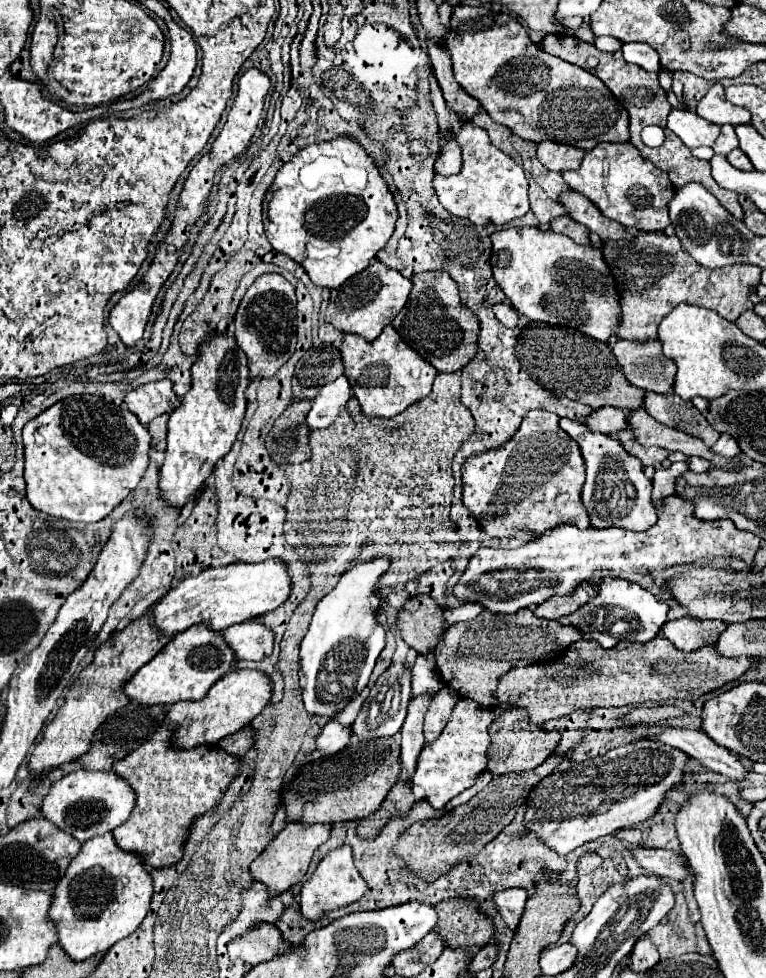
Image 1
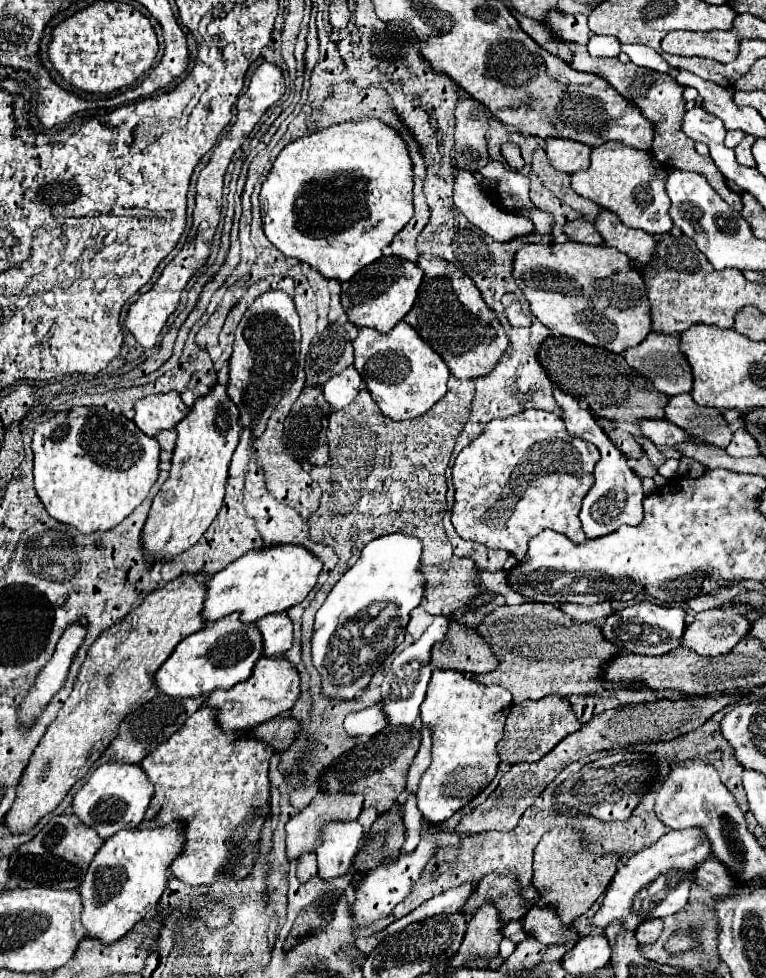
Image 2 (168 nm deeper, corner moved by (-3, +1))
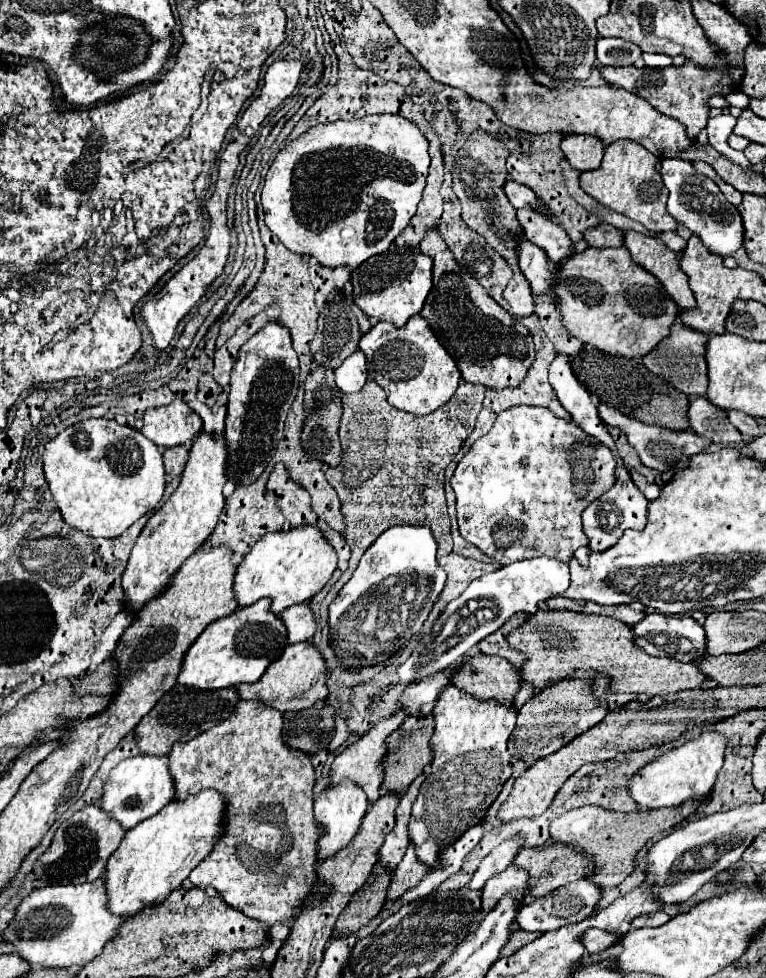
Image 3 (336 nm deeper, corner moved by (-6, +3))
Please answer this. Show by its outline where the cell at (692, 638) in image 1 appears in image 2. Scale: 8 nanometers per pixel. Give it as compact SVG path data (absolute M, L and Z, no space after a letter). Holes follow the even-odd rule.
M734 607L702 611L684 629L684 645L698 655L716 657L728 653L746 633L750 621Z

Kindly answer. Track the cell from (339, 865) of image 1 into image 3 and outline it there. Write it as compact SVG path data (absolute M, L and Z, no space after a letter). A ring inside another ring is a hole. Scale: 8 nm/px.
M345 779L337 785L321 789L317 793L313 805L315 805L315 819L317 819L319 827L323 829L323 835L319 837L319 859L325 861L327 857L335 855L339 849L347 847L349 841L355 837L355 833L359 829L359 823L361 823L363 815L367 813L369 801L365 797L365 791L359 785Z

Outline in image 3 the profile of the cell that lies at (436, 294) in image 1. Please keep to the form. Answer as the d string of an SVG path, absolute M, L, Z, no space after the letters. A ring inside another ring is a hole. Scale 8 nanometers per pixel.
M437 229L427 231L419 247L433 259L433 289L421 315L429 321L439 343L455 359L463 379L489 389L519 387L535 361L535 345L529 329L523 327L519 319L511 317L469 273L457 265Z

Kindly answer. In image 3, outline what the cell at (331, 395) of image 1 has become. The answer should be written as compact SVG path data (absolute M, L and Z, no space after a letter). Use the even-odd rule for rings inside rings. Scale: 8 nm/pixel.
M363 351L351 353L341 367L335 369L335 383L343 393L357 393L367 381L367 359Z

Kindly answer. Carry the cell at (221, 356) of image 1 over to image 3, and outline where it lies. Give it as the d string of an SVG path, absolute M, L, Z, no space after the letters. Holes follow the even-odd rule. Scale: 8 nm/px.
M203 431L189 451L189 461L181 475L179 487L169 497L169 501L147 521L145 529L141 531L131 551L121 587L125 591L125 609L129 609L133 615L137 615L137 611L145 607L145 603L159 597L159 593L167 589L171 577L179 571L183 561L189 559L213 533L217 517L225 505L221 493L223 485L227 483L225 467L227 467L225 437L215 439Z

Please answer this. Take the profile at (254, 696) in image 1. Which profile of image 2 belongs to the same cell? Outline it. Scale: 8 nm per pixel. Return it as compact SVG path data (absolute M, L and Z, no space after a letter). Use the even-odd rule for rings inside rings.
M260 657L248 681L240 681L240 685L234 685L232 689L226 689L226 691L210 693L204 699L204 707L216 709L216 723L224 731L248 731L288 711L298 699L298 695L300 695L300 679L298 679L298 671L294 669L294 665L280 657L276 659Z

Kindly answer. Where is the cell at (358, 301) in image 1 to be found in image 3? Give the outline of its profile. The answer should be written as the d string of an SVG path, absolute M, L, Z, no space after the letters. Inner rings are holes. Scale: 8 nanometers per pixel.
M391 245L389 251L359 265L359 269L351 273L351 281L355 287L355 303L373 323L391 321L397 327L403 327L411 315L423 309L423 303L433 287L433 259L423 255L419 247Z

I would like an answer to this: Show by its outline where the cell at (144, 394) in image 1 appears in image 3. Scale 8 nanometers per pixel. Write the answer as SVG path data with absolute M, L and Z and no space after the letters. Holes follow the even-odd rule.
M177 399L171 405L147 409L141 433L159 447L177 447L191 445L201 429L201 417L185 401Z

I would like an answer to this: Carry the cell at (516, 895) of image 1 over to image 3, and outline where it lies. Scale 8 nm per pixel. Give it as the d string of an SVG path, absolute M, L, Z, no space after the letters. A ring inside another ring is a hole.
M589 929L589 931L583 935L583 945L585 945L587 953L595 955L595 953L603 953L607 947L619 943L619 937L621 937L621 935L607 933L607 931L601 931L601 929Z

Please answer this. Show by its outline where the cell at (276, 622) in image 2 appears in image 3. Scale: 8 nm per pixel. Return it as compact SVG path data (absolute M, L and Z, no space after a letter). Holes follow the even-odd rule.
M309 603L291 605L281 613L281 619L287 627L287 639L289 643L301 643L309 641L315 635L315 613L309 609Z

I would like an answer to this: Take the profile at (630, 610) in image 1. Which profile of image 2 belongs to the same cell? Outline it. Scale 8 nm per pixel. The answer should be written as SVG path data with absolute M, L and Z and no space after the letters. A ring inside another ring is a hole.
M640 601L634 603L630 607L618 609L614 613L610 613L604 619L602 625L602 633L608 641L612 641L614 645L620 645L624 651L628 653L636 653L636 655L664 655L674 647L680 647L682 641L682 633L684 633L684 621L686 613L680 607L660 607L648 601Z

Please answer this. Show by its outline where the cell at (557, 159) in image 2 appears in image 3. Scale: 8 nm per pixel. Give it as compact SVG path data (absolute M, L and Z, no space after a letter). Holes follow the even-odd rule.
M567 135L561 141L561 151L565 153L571 167L579 171L597 169L603 159L603 141L591 135Z

